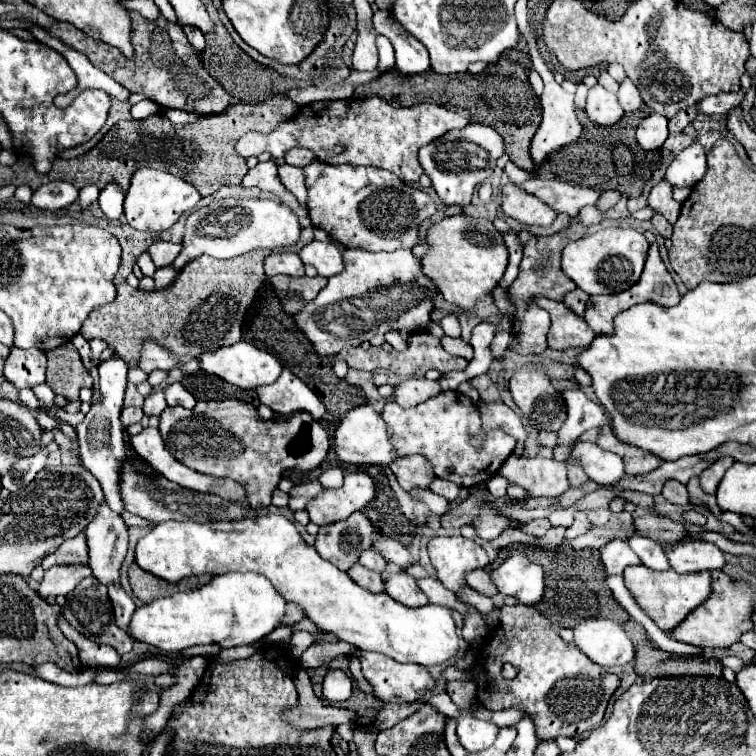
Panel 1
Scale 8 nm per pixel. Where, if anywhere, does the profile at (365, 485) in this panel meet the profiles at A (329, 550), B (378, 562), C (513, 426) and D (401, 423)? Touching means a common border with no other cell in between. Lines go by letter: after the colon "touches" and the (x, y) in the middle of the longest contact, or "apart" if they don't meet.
A: touches (340, 519)
B: apart
C: apart
D: apart

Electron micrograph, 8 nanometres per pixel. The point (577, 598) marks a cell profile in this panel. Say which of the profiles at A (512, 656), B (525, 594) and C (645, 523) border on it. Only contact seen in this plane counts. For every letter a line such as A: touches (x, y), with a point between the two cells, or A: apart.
A: touches (545, 617)
B: touches (543, 577)
C: apart

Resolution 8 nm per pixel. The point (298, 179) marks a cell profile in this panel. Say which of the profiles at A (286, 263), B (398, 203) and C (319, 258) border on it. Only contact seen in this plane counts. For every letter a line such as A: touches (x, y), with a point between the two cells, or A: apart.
A: apart
B: touches (306, 187)
C: apart

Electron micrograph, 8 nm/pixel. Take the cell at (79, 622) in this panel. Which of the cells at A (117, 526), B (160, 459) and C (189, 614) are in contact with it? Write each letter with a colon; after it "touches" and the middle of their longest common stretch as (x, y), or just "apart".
A: touches (98, 580)
B: apart
C: touches (129, 635)

